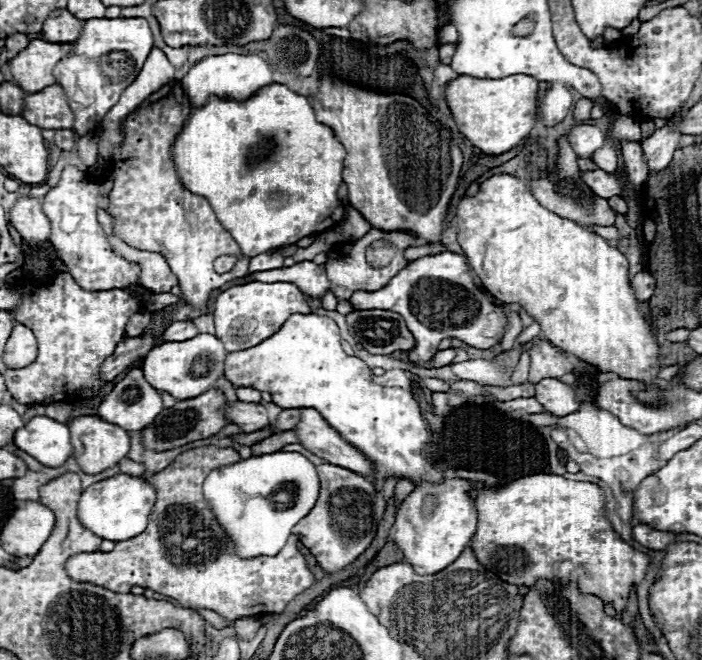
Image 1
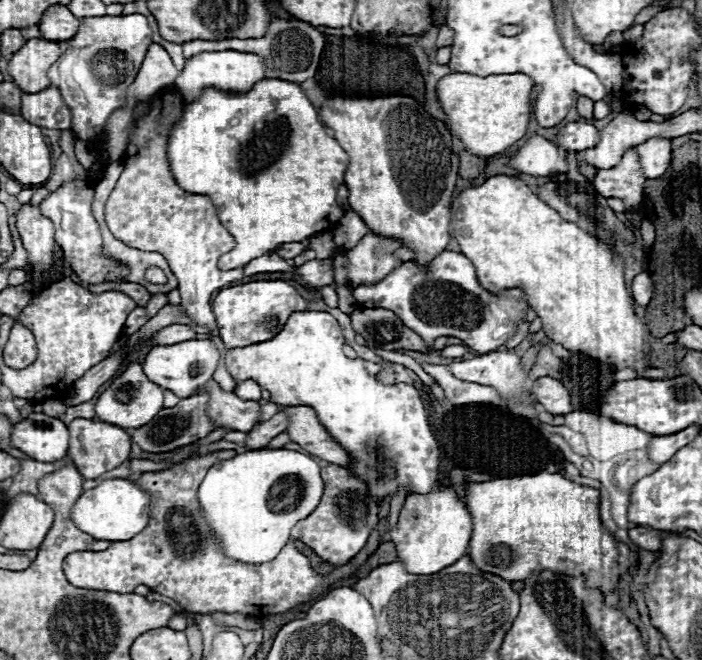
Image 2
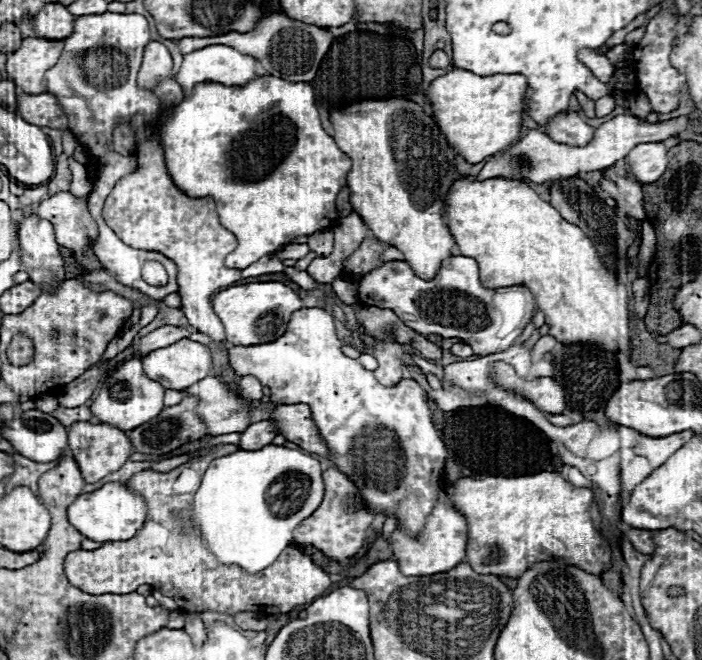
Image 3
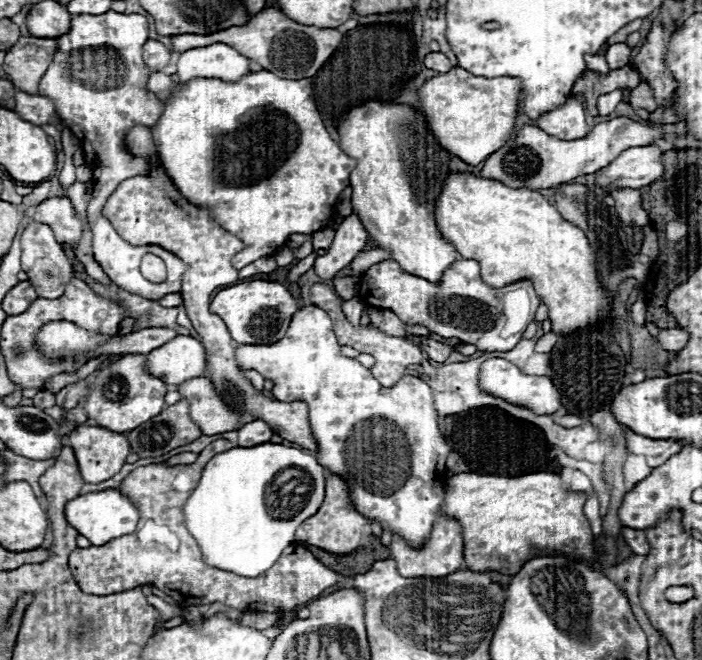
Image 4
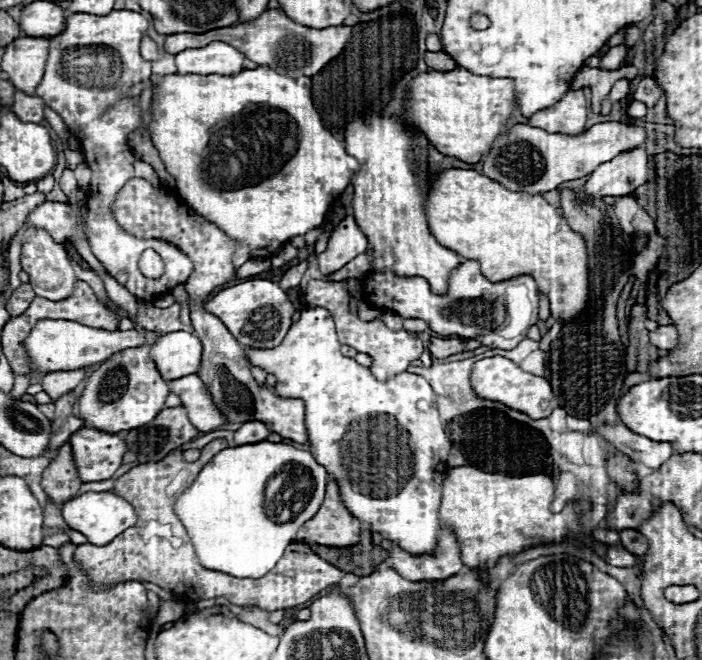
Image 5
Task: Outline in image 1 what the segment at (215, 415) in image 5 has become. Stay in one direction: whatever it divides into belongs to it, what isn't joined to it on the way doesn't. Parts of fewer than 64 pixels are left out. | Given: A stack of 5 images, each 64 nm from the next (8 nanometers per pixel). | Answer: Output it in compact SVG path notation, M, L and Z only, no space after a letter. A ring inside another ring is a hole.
M228 402L226 414L230 416L232 424L240 426L242 432L256 432L270 426L268 412L262 404L246 404L246 402Z

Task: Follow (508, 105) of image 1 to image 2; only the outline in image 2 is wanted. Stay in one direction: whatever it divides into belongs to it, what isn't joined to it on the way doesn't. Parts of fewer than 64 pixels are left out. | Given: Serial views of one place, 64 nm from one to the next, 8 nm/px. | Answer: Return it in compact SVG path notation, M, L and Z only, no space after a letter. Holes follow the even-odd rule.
M452 72L438 82L438 100L442 110L448 114L448 128L460 136L466 150L474 156L488 158L512 148L526 134L532 116L532 88L534 82L526 74L482 78L466 72Z

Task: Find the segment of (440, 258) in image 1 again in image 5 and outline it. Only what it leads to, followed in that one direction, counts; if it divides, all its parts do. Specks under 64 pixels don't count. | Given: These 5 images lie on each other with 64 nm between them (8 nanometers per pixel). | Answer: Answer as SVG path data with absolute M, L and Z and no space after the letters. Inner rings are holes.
M464 260L458 264L448 278L446 294L434 294L428 282L420 276L400 278L390 270L372 270L364 282L362 292L366 302L376 308L398 312L402 318L424 320L430 330L440 336L458 336L464 340L480 340L484 346L510 350L522 342L528 328L538 322L538 288L530 276L518 276L506 282L492 284L480 274L476 260Z

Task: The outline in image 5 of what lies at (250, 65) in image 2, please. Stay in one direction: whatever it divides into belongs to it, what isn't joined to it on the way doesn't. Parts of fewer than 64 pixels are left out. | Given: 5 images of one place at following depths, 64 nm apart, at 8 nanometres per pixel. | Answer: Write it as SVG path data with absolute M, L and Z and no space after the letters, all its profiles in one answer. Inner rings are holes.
M210 42L208 46L176 54L176 66L178 74L234 76L244 70L244 54L226 42Z

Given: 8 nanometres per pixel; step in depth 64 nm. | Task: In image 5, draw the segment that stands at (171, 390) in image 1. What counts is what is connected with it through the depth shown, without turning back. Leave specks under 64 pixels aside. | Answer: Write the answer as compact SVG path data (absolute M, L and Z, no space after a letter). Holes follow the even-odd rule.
M168 332L164 334L152 348L150 358L156 364L156 370L164 380L178 380L188 374L198 374L200 370L200 358L202 358L202 344L200 340L190 332Z

